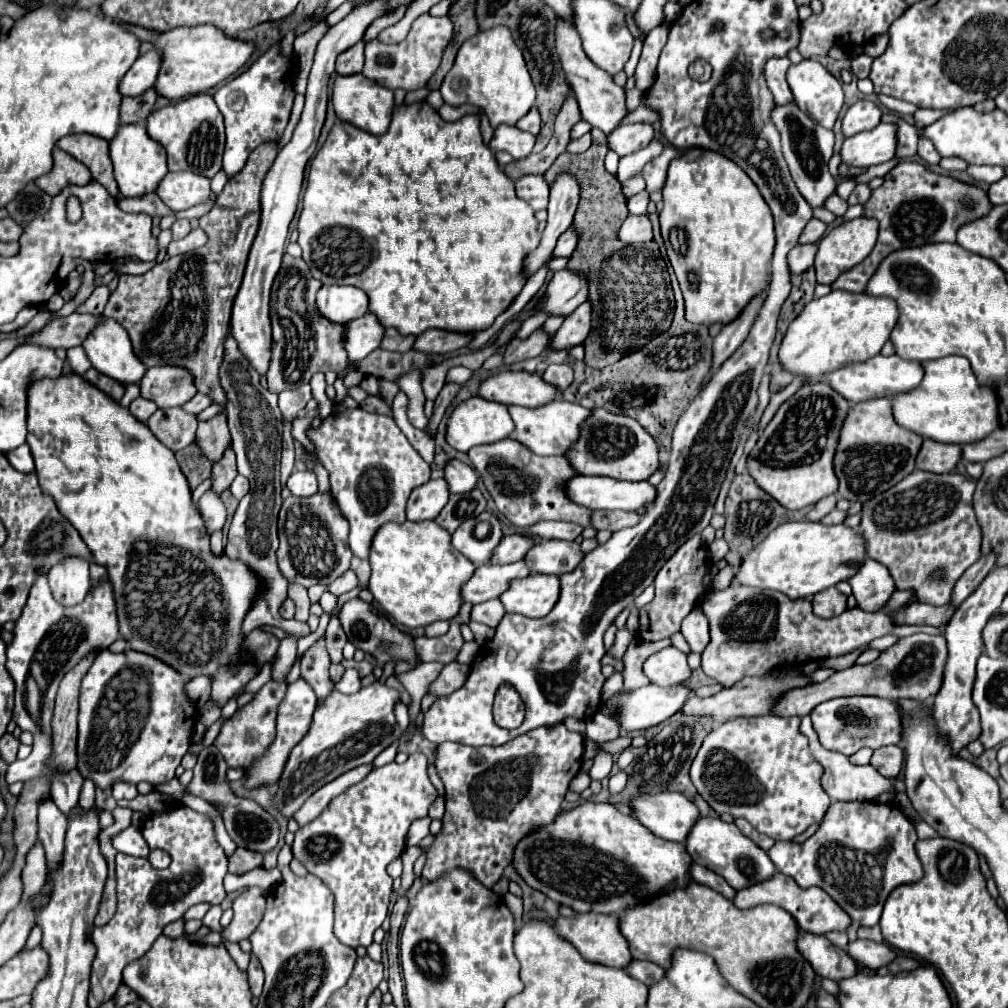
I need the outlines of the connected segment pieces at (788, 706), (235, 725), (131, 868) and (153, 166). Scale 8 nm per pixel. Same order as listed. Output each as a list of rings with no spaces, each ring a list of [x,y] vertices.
[[[917,633],[911,637],[899,639],[893,647],[885,649],[873,663],[867,665],[853,665],[843,671],[837,671],[823,683],[813,683],[803,689],[793,689],[775,705],[775,715],[783,717],[805,717],[809,715],[819,703],[835,699],[835,697],[851,697],[851,695],[877,695],[891,701],[929,701],[935,697],[943,683],[943,671],[947,663],[947,643],[943,635],[927,635]]]
[[[269,681],[257,695],[255,699],[245,705],[241,711],[237,711],[229,721],[223,723],[219,737],[215,739],[215,747],[221,751],[229,767],[235,769],[245,769],[253,763],[255,757],[267,751],[267,745],[275,737],[275,713],[279,709],[279,701],[283,699],[287,685],[281,681]]]
[[[185,805],[177,807],[167,807],[165,811],[159,811],[155,815],[147,815],[141,823],[141,833],[149,845],[149,849],[163,849],[171,855],[171,865],[167,869],[155,869],[155,867],[143,867],[141,859],[137,857],[115,857],[117,865],[117,913],[113,919],[103,925],[91,929],[91,943],[95,945],[97,953],[91,963],[91,987],[101,987],[103,999],[109,1001],[113,999],[117,987],[121,985],[121,971],[125,969],[127,963],[141,959],[155,939],[161,935],[163,927],[181,919],[185,911],[191,905],[197,903],[209,903],[209,905],[221,905],[225,899],[225,889],[223,889],[223,879],[227,875],[227,857],[221,849],[221,845],[215,839],[215,827],[213,819],[205,813],[197,813]]]
[[[119,125],[115,137],[109,141],[109,157],[113,163],[113,175],[119,185],[121,195],[125,197],[137,197],[143,193],[153,193],[163,175],[167,173],[167,159],[165,149],[157,141],[153,141],[145,125]]]

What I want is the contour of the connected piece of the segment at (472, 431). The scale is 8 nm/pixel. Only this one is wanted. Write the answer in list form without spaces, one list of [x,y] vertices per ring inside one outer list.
[[[471,397],[467,401],[461,401],[453,409],[453,413],[451,413],[449,421],[447,421],[445,439],[447,439],[447,443],[453,449],[457,449],[461,453],[467,453],[475,445],[495,443],[499,439],[507,439],[513,429],[515,429],[515,425],[513,425],[513,419],[511,419],[511,415],[509,415],[509,411],[507,411],[505,405],[493,403],[493,401],[485,401],[481,397]]]

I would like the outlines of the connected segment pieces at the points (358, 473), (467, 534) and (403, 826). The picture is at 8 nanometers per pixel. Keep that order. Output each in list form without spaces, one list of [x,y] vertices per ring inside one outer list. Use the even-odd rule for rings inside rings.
[[[349,409],[347,413],[333,413],[329,415],[319,429],[309,431],[309,439],[317,447],[317,457],[325,465],[325,469],[331,473],[331,493],[337,499],[339,507],[343,509],[345,517],[351,523],[349,533],[349,547],[355,557],[369,559],[371,541],[377,533],[377,529],[389,521],[403,523],[405,519],[405,505],[415,487],[425,485],[431,479],[431,467],[423,461],[423,457],[411,447],[407,437],[401,433],[397,423],[391,417],[367,413],[363,409]]]
[[[485,511],[479,517],[467,519],[467,521],[463,521],[463,525],[459,525],[459,529],[453,533],[453,547],[457,551],[461,551],[473,565],[479,567],[479,565],[489,563],[493,549],[501,543],[501,539],[503,539],[503,531],[501,531],[499,519]],[[481,521],[491,523],[491,535],[487,535],[485,539],[475,537],[475,527]]]
[[[411,753],[405,763],[387,763],[373,769],[363,781],[351,785],[339,797],[333,797],[327,809],[295,833],[293,855],[315,873],[335,895],[335,937],[349,947],[369,947],[373,943],[373,931],[381,927],[391,903],[393,879],[387,875],[387,865],[397,859],[405,849],[405,835],[415,819],[427,815],[429,805],[435,801],[437,789],[427,775],[427,757],[423,753]]]

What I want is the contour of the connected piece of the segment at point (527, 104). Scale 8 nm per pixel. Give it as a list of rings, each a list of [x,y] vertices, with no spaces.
[[[495,27],[479,31],[475,37],[467,39],[457,53],[453,69],[441,85],[441,95],[445,103],[453,107],[463,103],[481,107],[493,129],[501,123],[515,125],[533,107],[535,87],[531,85],[531,75],[519,47],[511,37],[511,31]]]

